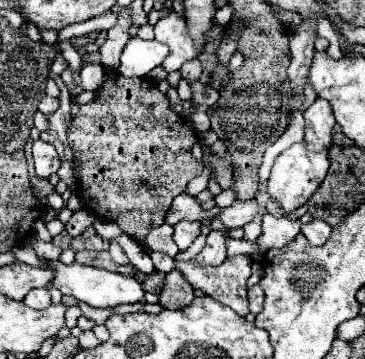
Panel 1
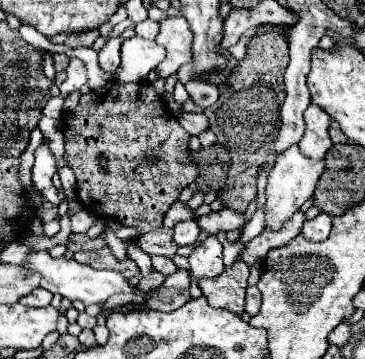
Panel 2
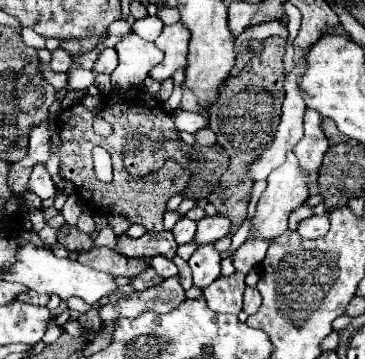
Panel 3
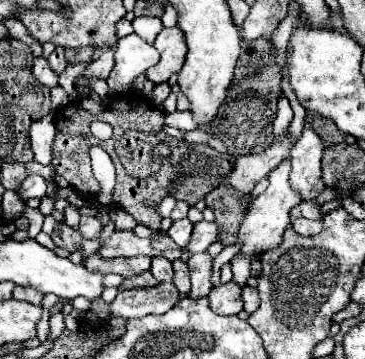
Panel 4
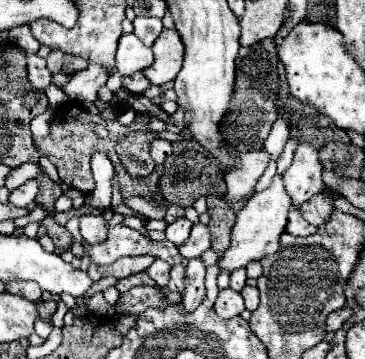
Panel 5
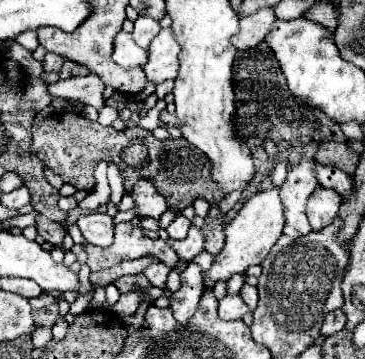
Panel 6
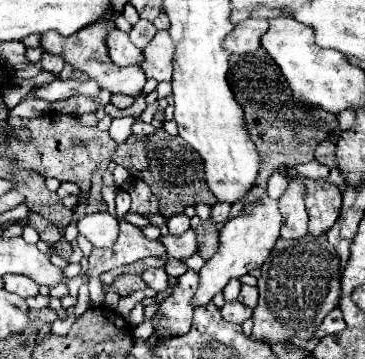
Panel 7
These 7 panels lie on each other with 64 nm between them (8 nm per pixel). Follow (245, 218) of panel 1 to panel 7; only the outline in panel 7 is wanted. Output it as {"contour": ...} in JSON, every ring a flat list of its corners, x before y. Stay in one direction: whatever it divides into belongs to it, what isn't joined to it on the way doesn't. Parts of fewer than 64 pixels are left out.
{"contour":[[192,228,182,236,172,236,172,234,160,236,160,242,164,244,164,248,168,248,168,254,178,260,184,260,196,252,196,234]]}

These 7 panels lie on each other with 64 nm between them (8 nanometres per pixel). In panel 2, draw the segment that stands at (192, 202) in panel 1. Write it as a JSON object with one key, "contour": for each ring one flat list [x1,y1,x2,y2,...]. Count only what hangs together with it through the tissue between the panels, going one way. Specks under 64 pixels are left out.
{"contour":[[174,202,174,204,170,206,170,210,164,214,164,226,166,226,166,228,172,228,176,222,188,220,188,218,194,218,194,210,186,208,184,202]]}

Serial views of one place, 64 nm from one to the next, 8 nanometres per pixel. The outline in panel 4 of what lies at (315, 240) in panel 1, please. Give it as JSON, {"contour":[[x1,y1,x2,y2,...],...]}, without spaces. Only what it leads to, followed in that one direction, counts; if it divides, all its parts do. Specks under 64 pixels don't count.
{"contour":[[298,218,292,222,292,230,302,234,304,237,315,236,323,230,323,219,321,220,307,220,305,218]]}

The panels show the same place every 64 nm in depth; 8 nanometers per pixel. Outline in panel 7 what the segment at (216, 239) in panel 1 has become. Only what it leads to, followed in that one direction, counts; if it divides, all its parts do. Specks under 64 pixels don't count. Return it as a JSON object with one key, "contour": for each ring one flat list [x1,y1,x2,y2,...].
{"contour":[[188,270,186,274,182,274,178,278,178,286,158,308,160,318,152,316,152,324,154,324,154,330,160,340,182,336,182,334,190,332,192,310,194,310,190,300,194,296,196,288,198,288,198,272]]}

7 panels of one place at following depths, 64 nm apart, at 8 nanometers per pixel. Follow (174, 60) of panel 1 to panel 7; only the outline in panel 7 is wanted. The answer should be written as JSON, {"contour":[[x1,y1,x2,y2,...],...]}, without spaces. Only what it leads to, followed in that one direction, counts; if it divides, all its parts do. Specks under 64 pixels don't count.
{"contour":[[166,30,156,32,156,36,142,50,142,54,144,54,144,62,140,64,140,68,144,70,146,78,154,78,156,82,172,80,174,44,172,44,172,38]]}

